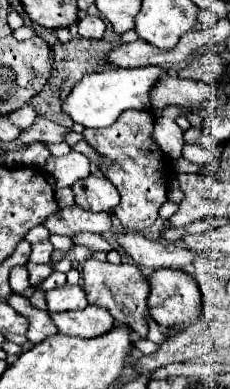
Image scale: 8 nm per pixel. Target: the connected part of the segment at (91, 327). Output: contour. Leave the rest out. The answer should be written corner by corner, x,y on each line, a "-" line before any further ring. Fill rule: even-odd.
88,305
80,311
62,311
62,313
50,313
50,319
58,327
60,333
66,335
78,335
78,337
98,337
110,331
114,325
112,315
108,315
102,307

